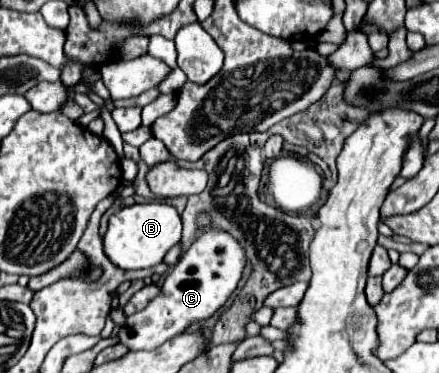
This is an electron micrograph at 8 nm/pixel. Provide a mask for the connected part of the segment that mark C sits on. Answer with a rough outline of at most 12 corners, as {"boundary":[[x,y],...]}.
{"boundary":[[206,232],[128,316],[120,344],[152,350],[210,318],[246,258],[230,234]]}

